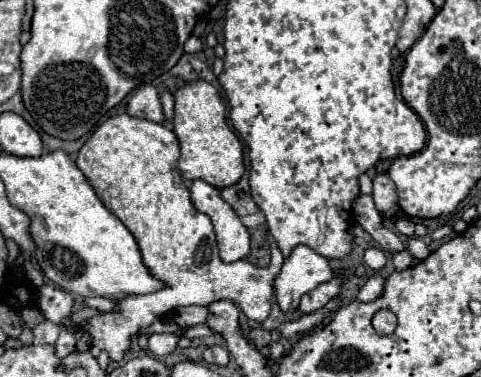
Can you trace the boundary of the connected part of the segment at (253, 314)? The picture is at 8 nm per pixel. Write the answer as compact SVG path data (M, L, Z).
M126 113L110 117L78 151L78 169L84 173L104 207L110 209L134 235L150 275L160 279L166 287L150 295L118 299L112 311L94 315L88 319L88 327L80 327L78 331L60 323L60 337L54 345L58 357L78 353L76 343L88 333L92 337L88 351L94 357L106 351L112 361L122 361L130 353L132 337L140 337L142 329L150 327L158 319L168 319L166 315L188 305L210 305L214 301L228 299L238 303L242 313L256 323L262 323L268 317L272 281L284 261L282 251L275 242L271 244L270 265L266 269L258 269L244 259L228 265L222 263L214 231L210 229L210 219L190 203L190 189L176 167L178 157L180 147L172 129Z

